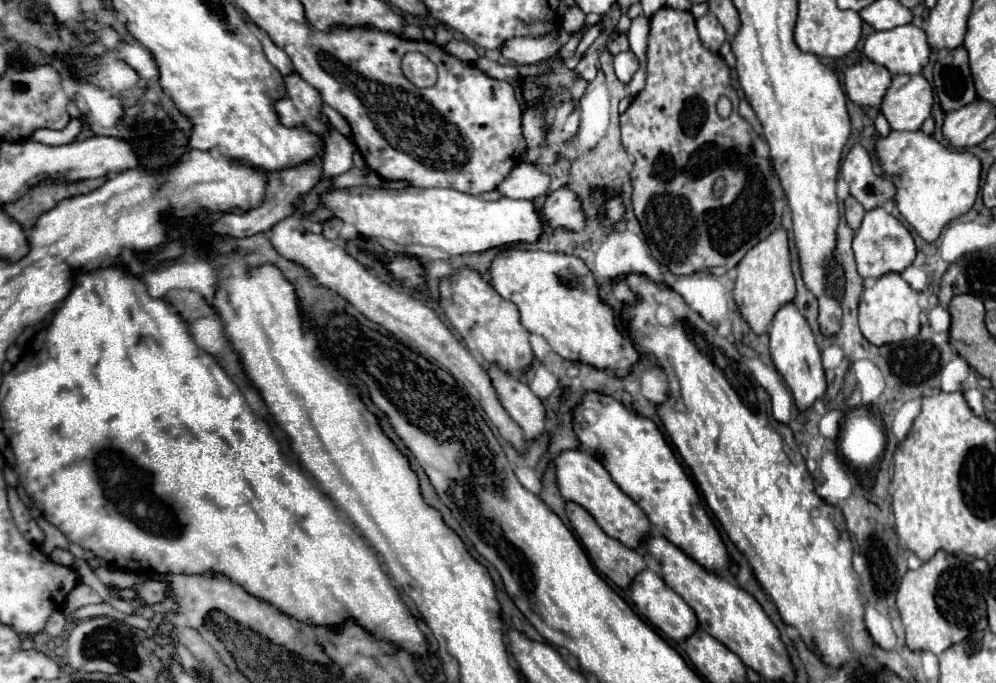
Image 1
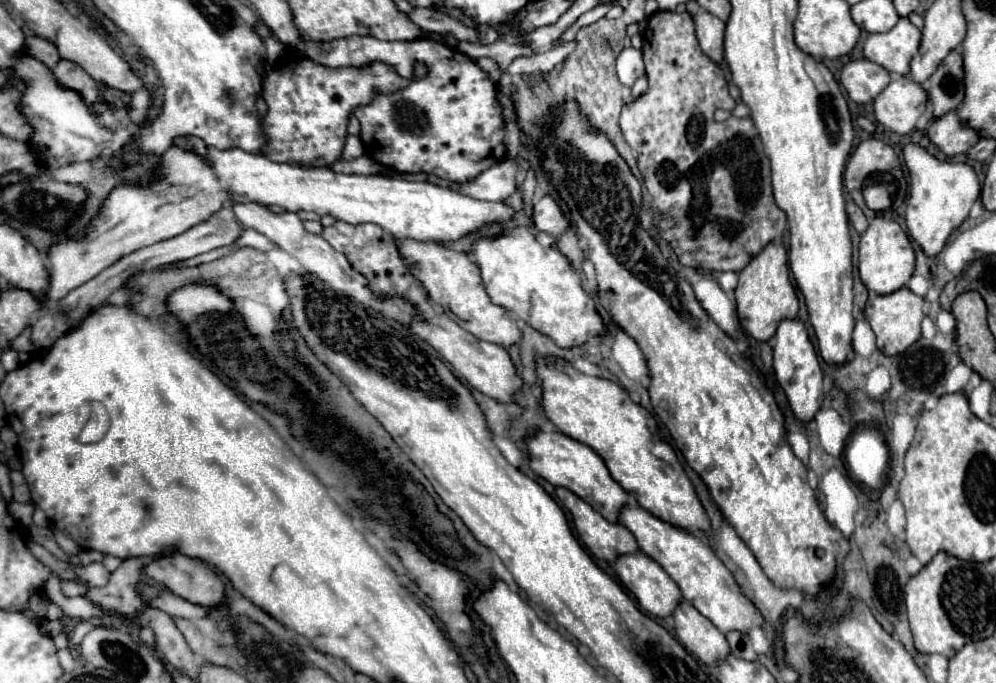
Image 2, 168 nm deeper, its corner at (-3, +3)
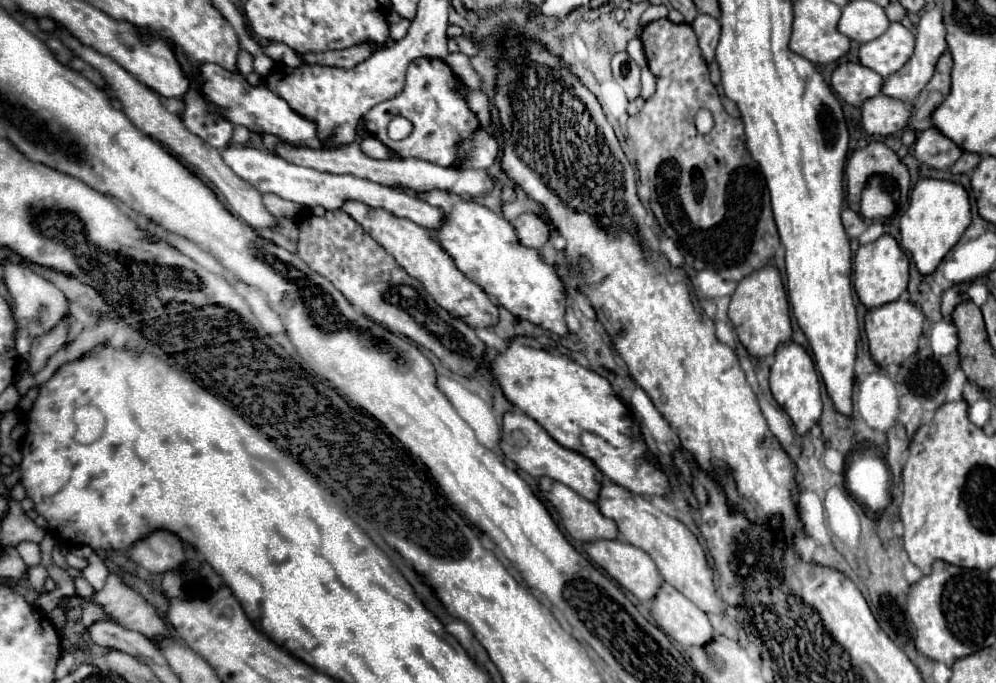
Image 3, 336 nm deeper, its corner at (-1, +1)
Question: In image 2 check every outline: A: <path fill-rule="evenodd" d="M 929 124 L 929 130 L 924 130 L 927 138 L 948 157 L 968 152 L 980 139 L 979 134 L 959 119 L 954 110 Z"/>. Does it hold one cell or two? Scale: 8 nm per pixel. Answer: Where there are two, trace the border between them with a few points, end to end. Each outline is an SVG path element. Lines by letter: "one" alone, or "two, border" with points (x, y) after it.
A: one

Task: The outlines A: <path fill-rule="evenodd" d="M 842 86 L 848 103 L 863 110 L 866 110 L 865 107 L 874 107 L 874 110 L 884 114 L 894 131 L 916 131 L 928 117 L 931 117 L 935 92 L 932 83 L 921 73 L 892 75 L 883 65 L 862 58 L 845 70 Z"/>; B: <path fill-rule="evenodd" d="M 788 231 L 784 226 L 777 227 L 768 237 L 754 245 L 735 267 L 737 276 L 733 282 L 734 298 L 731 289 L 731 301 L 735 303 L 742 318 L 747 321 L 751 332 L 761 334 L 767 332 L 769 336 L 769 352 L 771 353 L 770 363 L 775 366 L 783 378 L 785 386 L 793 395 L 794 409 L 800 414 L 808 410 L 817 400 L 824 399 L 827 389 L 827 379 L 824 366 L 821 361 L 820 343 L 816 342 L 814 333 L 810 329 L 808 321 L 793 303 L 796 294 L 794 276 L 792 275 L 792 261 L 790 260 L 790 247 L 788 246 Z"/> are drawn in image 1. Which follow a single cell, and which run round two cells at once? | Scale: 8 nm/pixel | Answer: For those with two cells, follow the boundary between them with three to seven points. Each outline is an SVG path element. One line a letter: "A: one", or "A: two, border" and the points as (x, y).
A: two, border (893, 75), (885, 92), (878, 109)
B: two, border (792, 301), (786, 302), (773, 315), (766, 327), (767, 331)

